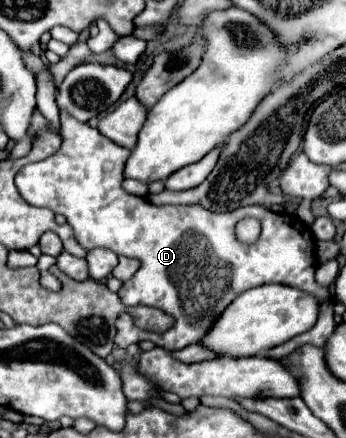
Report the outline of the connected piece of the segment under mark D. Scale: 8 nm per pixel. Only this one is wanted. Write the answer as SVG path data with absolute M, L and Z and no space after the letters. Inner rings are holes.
M60 112L62 122L62 146L56 152L56 156L50 156L42 162L24 166L16 176L16 186L20 196L30 202L32 206L44 206L54 210L56 214L66 216L68 224L74 228L76 240L86 248L92 250L96 246L104 246L120 256L138 258L140 268L134 278L126 280L122 288L118 290L120 300L126 306L154 306L174 316L174 326L166 330L164 334L156 332L144 332L132 324L130 314L120 314L116 320L116 344L120 348L128 348L130 344L138 344L142 340L150 340L160 348L166 350L182 350L188 344L200 342L200 338L206 334L210 324L222 314L224 310L224 294L242 294L248 288L262 286L262 284L284 284L292 288L300 288L302 292L308 292L316 296L318 300L330 298L328 288L322 288L314 282L314 270L316 270L316 240L312 238L308 226L298 220L292 214L278 214L262 206L252 208L240 208L236 212L208 212L200 206L154 206L146 202L146 198L132 196L122 190L122 172L128 158L128 150L114 144L106 136L102 136L96 128L76 120L74 116L68 116L68 112ZM244 216L254 216L262 224L262 234L254 246L246 246L236 240L236 236L228 236L228 228L234 230L236 222Z

